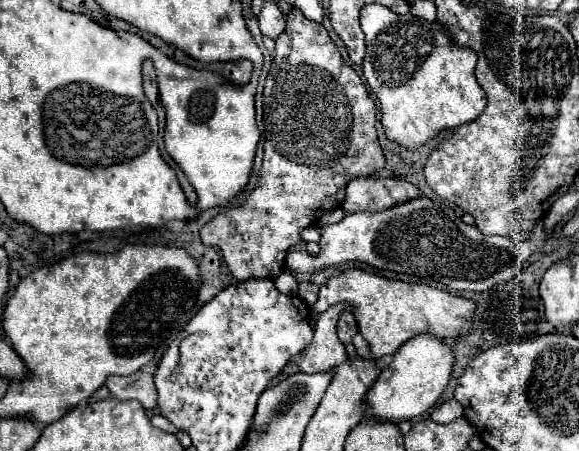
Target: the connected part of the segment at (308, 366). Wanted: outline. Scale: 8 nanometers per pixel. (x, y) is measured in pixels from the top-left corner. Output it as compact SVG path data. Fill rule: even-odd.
M337 303L321 313L315 327L315 337L309 347L299 357L299 367L303 373L323 373L337 365L341 365L347 359L345 347L337 339L335 327L339 321L339 315L343 311L353 311L349 303Z

